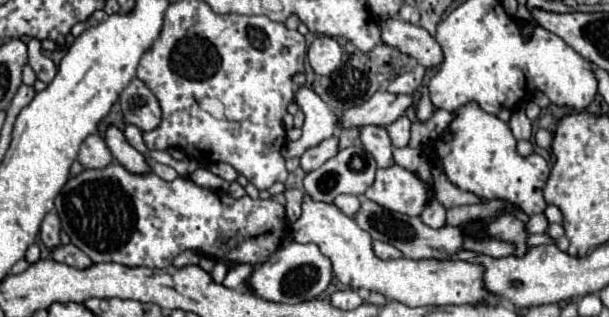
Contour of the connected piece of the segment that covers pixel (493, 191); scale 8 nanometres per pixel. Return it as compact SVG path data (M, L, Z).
M466 104L456 110L456 118L444 136L434 142L434 156L444 162L446 176L460 190L472 192L482 200L504 198L518 204L530 216L544 212L546 208L542 190L550 174L548 162L538 154L526 158L518 156L516 138L512 136L508 124L498 116L480 110L478 104Z

